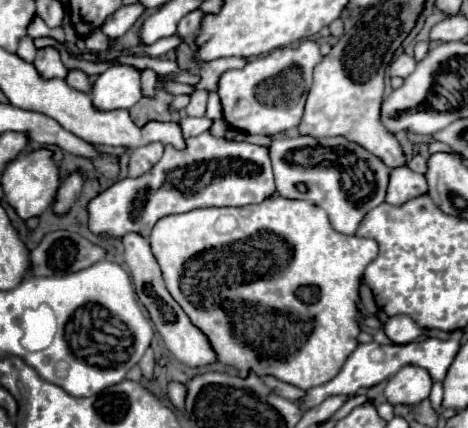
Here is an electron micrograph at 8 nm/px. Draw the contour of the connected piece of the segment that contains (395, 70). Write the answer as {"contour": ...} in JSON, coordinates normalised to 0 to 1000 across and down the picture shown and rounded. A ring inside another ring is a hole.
{"contour":[[[859,126],[850,140],[838,145],[833,154],[833,178],[855,178],[855,182],[868,182],[880,173],[880,164],[889,159],[889,140],[876,136],[872,126]]]}

